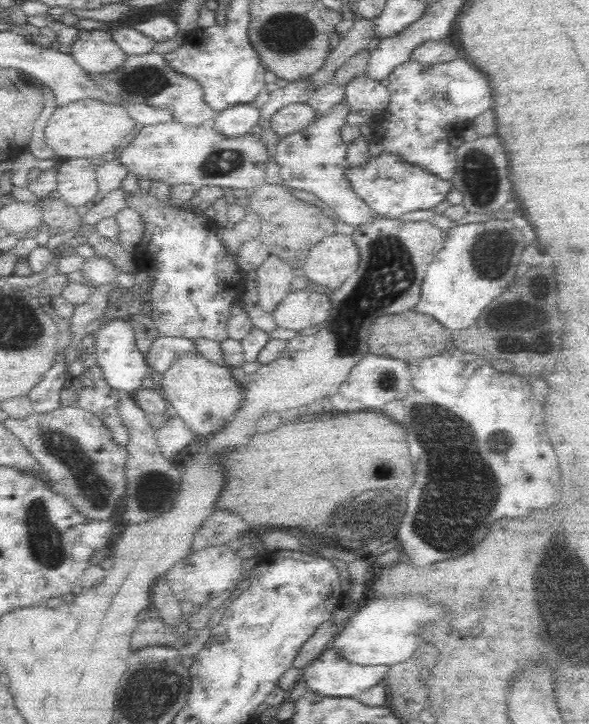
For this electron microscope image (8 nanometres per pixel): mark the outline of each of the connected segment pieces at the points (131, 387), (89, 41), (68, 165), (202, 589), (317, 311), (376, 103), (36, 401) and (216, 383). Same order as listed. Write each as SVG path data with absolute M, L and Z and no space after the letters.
M114 319L97 324L93 329L94 343L96 343L96 361L102 369L102 377L112 389L122 394L133 394L141 388L143 380L151 376L148 363L144 355L136 348L134 332L128 319Z
M107 28L80 30L70 48L74 60L92 74L108 74L120 68L127 57Z
M90 159L63 160L57 168L55 196L76 208L96 198L97 178Z
M228 545L207 546L202 550L191 551L191 554L182 558L176 566L172 566L172 570L166 576L179 601L204 605L212 598L222 595L222 592L234 590L239 585L242 576L241 561Z
M304 288L289 292L272 315L278 327L300 331L322 324L330 316L331 308L331 299L324 293Z
M364 74L346 84L345 104L354 111L370 110L381 116L388 108L389 92L381 82Z
M58 353L42 380L27 394L36 413L46 414L61 406L59 396L68 378L66 372L64 353Z
M196 351L176 357L172 366L164 372L161 386L167 394L165 400L196 436L206 436L220 430L226 422L233 420L240 408L243 389L241 382L230 373L230 369L226 364L221 366L208 361L202 353Z

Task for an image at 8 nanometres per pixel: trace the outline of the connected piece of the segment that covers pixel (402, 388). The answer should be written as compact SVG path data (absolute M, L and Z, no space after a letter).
M368 353L356 366L352 368L346 377L346 382L340 386L340 390L330 398L334 410L340 412L358 412L358 410L382 410L386 402L390 400L403 400L412 388L413 369L404 359L388 358L384 355Z

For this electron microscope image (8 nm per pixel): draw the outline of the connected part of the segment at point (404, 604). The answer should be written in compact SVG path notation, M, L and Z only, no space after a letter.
M392 596L388 600L364 600L360 603L359 610L341 625L339 634L335 636L330 647L338 656L354 664L391 667L412 656L420 642L418 628L426 622L444 618L444 614L446 612L442 610L442 606L430 606L426 600L420 598Z

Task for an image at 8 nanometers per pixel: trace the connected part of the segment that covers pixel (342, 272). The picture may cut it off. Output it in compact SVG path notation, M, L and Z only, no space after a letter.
M334 234L315 244L300 269L307 282L325 286L334 292L358 268L360 253L356 243L344 234Z

